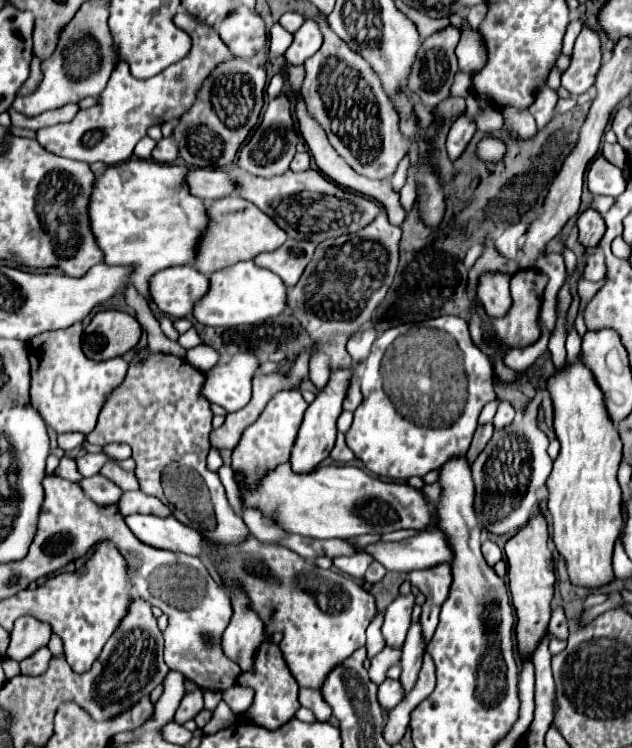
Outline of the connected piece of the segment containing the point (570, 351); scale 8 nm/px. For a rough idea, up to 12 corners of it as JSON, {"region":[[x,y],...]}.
{"region":[[575,329],[567,335],[567,361],[581,357],[581,337]]}

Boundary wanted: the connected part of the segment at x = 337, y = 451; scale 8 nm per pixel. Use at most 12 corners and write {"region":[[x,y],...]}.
{"region":[[337,435],[331,459],[351,463],[355,453],[347,447],[345,435]]}

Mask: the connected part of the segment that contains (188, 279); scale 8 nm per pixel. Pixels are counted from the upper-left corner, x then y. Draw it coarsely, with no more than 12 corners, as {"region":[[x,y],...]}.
{"region":[[191,265],[167,267],[149,279],[163,315],[187,317],[207,289]]}

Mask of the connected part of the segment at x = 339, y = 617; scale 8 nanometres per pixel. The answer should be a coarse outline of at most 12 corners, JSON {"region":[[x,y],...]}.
{"region":[[173,515],[125,523],[141,543],[241,587],[301,687],[365,645],[361,583],[253,535],[221,547]]}

